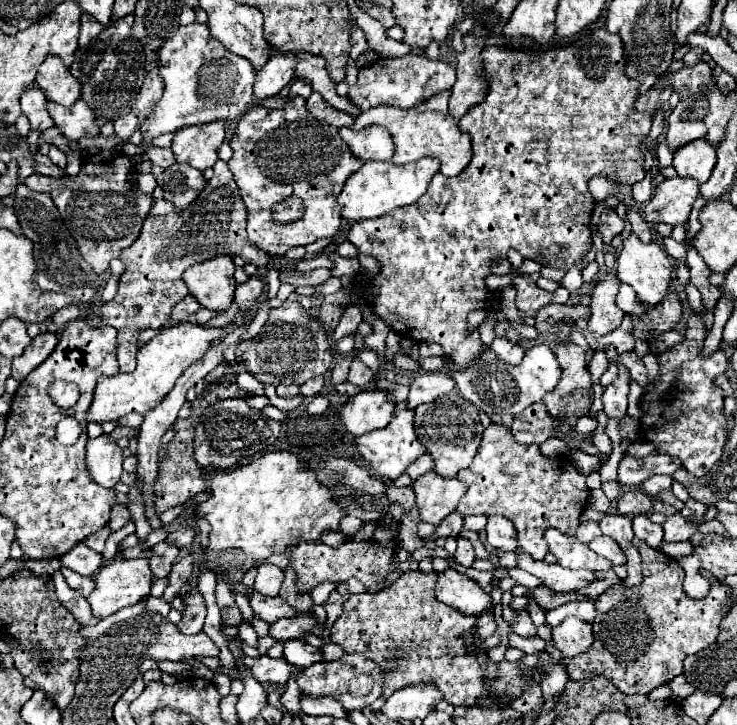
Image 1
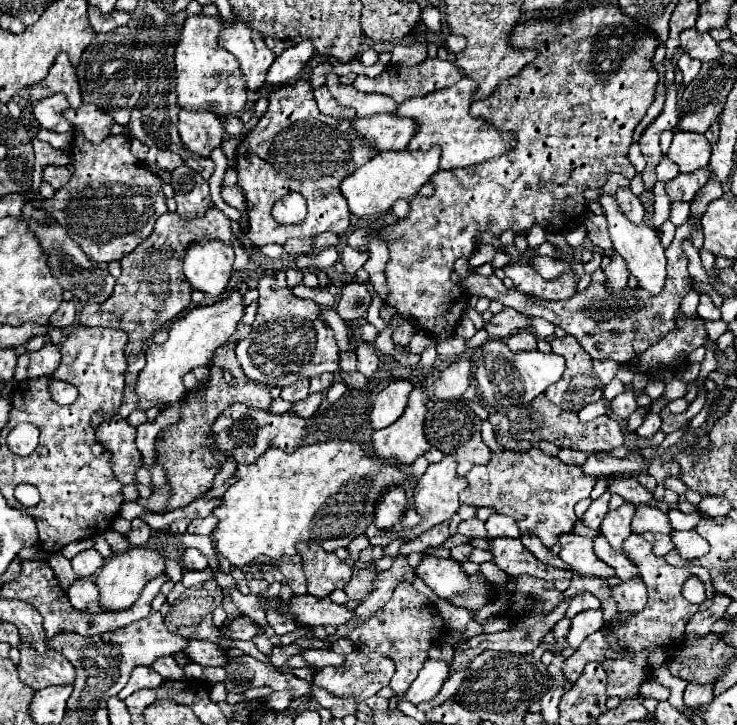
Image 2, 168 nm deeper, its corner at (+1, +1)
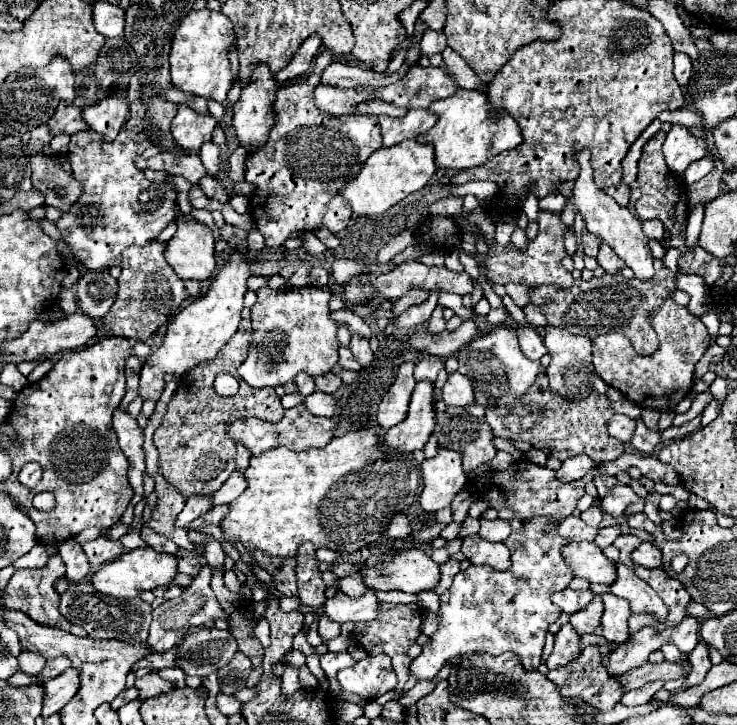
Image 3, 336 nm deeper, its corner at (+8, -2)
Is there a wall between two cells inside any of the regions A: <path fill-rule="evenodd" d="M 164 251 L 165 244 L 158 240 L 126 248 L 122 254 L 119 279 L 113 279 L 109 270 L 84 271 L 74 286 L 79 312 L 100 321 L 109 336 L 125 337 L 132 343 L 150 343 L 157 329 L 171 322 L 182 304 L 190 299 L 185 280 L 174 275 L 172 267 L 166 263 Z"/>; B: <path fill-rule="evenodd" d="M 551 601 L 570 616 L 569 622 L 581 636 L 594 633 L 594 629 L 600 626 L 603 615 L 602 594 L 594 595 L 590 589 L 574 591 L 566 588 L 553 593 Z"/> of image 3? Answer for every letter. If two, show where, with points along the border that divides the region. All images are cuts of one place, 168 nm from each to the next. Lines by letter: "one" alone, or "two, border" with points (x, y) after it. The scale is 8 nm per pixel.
A: two, border (117, 279), (116, 298), (100, 321)
B: two, border (594, 595), (582, 608), (569, 615)

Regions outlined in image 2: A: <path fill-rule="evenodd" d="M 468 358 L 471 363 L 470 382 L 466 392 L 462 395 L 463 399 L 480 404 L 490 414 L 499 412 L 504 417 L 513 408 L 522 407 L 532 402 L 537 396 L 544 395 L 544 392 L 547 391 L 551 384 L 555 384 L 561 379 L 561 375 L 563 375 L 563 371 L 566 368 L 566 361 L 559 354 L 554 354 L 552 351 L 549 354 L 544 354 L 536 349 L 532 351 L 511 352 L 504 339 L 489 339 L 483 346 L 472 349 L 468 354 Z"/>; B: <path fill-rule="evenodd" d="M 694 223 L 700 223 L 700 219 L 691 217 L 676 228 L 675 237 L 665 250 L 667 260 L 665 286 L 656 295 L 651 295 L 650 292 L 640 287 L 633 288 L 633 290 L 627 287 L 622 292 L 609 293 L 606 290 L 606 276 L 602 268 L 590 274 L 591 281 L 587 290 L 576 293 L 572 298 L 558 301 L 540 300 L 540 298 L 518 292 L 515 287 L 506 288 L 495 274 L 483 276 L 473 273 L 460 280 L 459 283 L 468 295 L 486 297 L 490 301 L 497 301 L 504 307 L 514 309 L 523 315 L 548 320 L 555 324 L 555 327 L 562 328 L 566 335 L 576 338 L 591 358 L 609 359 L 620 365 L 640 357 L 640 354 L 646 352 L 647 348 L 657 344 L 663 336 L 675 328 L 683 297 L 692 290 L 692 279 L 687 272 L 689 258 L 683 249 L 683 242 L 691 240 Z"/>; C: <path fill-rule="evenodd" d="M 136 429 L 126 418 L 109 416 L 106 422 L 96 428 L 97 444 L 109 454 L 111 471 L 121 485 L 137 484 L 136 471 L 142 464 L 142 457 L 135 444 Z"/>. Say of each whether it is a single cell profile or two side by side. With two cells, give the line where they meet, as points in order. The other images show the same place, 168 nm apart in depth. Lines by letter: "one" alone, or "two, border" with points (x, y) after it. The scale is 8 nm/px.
A: one
B: one
C: one

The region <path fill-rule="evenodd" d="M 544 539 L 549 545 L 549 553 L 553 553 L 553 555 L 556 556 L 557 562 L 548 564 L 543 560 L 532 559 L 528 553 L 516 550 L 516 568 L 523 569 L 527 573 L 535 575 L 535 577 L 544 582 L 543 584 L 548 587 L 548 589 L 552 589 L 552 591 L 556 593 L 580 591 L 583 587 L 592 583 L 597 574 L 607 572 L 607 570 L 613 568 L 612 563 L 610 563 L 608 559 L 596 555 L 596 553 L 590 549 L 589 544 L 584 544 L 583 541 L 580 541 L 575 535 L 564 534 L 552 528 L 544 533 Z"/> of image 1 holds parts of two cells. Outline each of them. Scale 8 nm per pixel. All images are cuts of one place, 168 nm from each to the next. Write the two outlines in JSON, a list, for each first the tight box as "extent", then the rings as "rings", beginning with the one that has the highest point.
[{"extent":[544,529,613,574],"rings":[[[548,529],[544,539],[549,545],[549,553],[555,555],[557,562],[567,569],[589,569],[597,574],[613,568],[605,557],[596,555],[589,544],[584,544],[575,535],[564,534],[556,529]]]},{"extent":[515,551,597,593],"rings":[[[515,551],[516,568],[523,569],[527,573],[535,575],[543,581],[548,589],[556,593],[576,592],[582,590],[588,584],[595,580],[597,573],[589,569],[567,569],[558,562],[548,564],[543,560],[532,559],[528,553]]]}]

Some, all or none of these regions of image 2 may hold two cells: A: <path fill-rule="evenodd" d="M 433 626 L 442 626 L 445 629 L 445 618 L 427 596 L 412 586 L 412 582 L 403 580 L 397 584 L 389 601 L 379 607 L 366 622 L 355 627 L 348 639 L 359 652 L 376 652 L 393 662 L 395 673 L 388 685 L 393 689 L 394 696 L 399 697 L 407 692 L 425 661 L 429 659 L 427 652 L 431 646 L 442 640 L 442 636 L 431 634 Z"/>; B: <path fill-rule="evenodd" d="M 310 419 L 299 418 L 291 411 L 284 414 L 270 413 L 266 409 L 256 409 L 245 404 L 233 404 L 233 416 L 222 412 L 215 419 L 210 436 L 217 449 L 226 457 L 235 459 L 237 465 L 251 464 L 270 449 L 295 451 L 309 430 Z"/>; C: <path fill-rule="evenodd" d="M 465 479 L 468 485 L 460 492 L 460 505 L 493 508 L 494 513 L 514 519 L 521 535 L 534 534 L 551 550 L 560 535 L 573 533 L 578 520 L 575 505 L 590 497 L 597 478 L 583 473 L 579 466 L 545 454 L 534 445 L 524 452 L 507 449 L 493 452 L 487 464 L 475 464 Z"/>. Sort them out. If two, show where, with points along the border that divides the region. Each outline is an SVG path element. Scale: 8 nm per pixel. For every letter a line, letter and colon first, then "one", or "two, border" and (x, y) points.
A: one
B: one
C: one

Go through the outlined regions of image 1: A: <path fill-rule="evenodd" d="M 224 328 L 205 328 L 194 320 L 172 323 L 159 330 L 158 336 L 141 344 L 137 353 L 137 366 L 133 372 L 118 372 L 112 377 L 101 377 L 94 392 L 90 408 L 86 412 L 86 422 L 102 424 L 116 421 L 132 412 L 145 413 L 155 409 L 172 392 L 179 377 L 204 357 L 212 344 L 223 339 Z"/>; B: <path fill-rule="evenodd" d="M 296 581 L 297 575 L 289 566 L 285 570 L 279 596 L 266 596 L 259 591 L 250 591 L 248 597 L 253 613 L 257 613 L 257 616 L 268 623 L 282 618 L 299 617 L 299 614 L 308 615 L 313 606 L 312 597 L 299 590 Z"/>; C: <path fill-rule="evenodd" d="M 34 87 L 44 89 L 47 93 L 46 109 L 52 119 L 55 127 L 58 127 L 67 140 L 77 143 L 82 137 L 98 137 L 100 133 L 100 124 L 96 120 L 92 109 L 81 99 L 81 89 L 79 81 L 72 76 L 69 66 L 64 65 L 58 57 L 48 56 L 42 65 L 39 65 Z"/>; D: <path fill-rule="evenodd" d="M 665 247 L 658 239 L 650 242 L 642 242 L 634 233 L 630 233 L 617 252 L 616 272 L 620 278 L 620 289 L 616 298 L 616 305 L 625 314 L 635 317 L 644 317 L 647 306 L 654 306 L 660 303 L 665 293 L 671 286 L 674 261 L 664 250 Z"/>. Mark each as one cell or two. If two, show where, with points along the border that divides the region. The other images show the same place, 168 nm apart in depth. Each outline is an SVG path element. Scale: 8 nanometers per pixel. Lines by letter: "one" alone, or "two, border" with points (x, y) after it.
A: one
B: two, border (279, 596), (290, 604), (299, 613)
C: two, border (80, 98), (69, 106), (64, 106), (52, 100), (49, 101)
D: two, border (620, 282), (625, 282), (634, 291), (636, 297), (646, 306)

